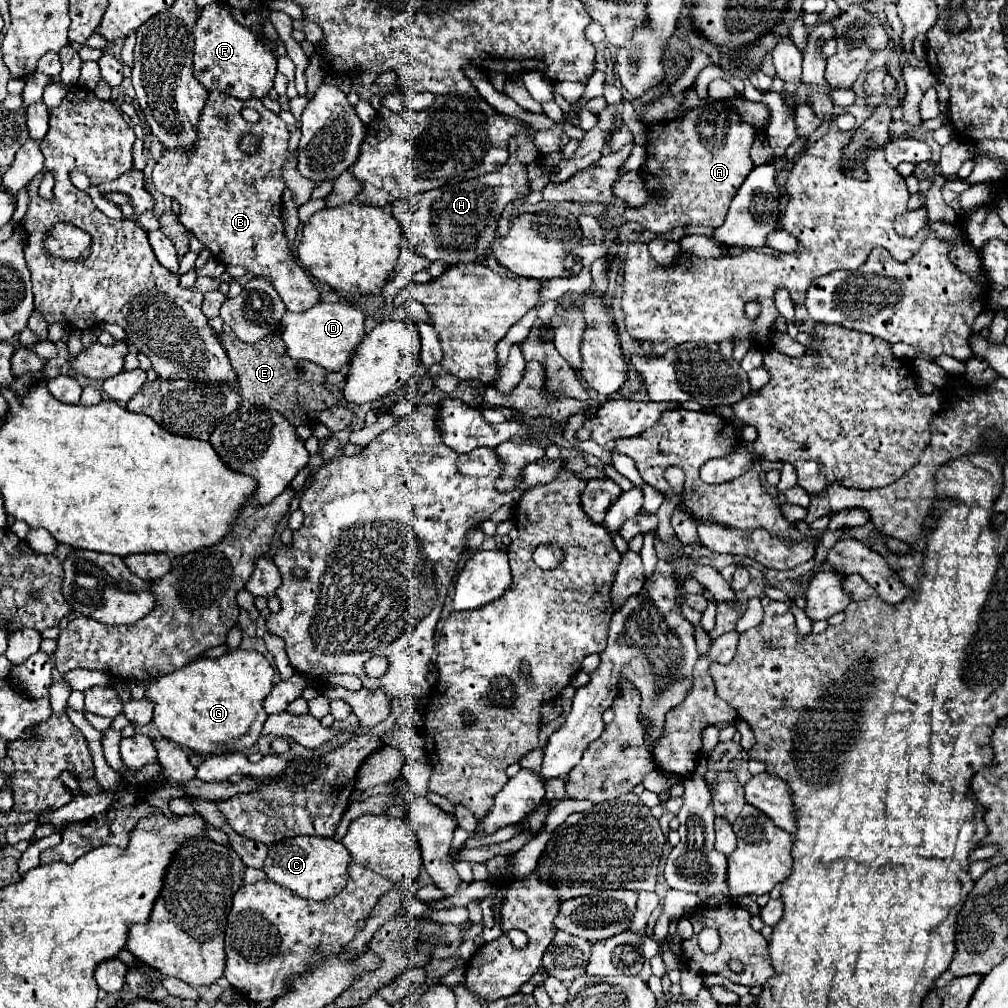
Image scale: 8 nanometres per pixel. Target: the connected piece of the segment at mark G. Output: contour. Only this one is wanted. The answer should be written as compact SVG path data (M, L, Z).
M236 649L218 659L204 657L204 659L192 661L174 673L146 681L144 697L154 703L152 723L156 725L162 737L182 747L190 747L200 755L244 751L256 743L256 739L260 737L262 725L268 717L262 709L262 701L272 689L272 677L274 677L274 669L262 653L252 649Z

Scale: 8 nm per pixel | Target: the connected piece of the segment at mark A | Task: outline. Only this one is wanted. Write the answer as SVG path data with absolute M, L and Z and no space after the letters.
M722 103L702 105L690 109L684 117L672 121L656 121L646 125L646 161L640 169L640 177L644 187L648 189L648 199L640 207L626 205L624 211L605 227L604 245L586 245L575 249L579 255L582 269L578 275L566 279L546 279L540 287L540 301L536 309L548 299L560 299L562 295L584 295L590 285L590 268L592 263L604 256L617 236L617 226L622 221L640 223L644 229L654 233L666 233L674 227L718 227L726 217L726 209L730 205L730 197L734 197L734 189L742 185L742 177L754 169L750 159L750 147L754 143L756 131L742 123L742 119L734 113L726 113Z

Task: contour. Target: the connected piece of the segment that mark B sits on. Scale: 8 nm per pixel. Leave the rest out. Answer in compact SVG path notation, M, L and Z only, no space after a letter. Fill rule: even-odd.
M210 91L198 121L198 149L194 153L164 151L152 171L152 181L162 195L168 195L180 201L178 219L188 231L194 233L194 237L200 243L204 243L204 247L210 249L214 259L218 259L224 265L240 265L254 277L272 279L272 285L282 297L288 311L306 311L314 303L318 303L318 287L288 251L288 239L284 235L284 223L282 223L282 193L286 185L282 183L280 167L282 167L282 161L286 159L288 137L290 133L286 123L278 119L276 113L268 111L260 99L240 101L226 93ZM244 107L256 109L260 113L260 121L256 123L244 121L240 115ZM244 135L254 135L260 139L258 153L250 155L240 149L240 141Z

